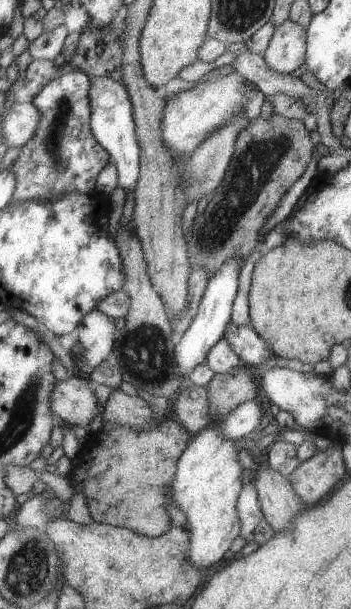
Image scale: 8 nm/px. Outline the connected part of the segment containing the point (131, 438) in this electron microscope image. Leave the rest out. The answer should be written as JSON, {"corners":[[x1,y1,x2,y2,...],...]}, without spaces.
{"corners":[[165,416,156,428,148,430,132,429,130,427,118,426,111,428,104,428,94,432,89,436,83,445,79,446,79,451,74,458,71,458,71,475,69,476,69,484,73,488,73,494,83,494,88,504,89,514,93,518,95,523,112,525,115,527,124,527,134,534,140,534,140,536,147,536,148,538,160,536,168,530,168,518,166,518,166,512,164,512,164,522,162,522,162,502,166,500,166,496,162,498,162,486,166,488,170,484,170,478,174,478,174,473,177,470,177,461,180,460,180,456,183,453,184,446,186,446,186,440,188,440,188,434,186,429,171,416]]}

